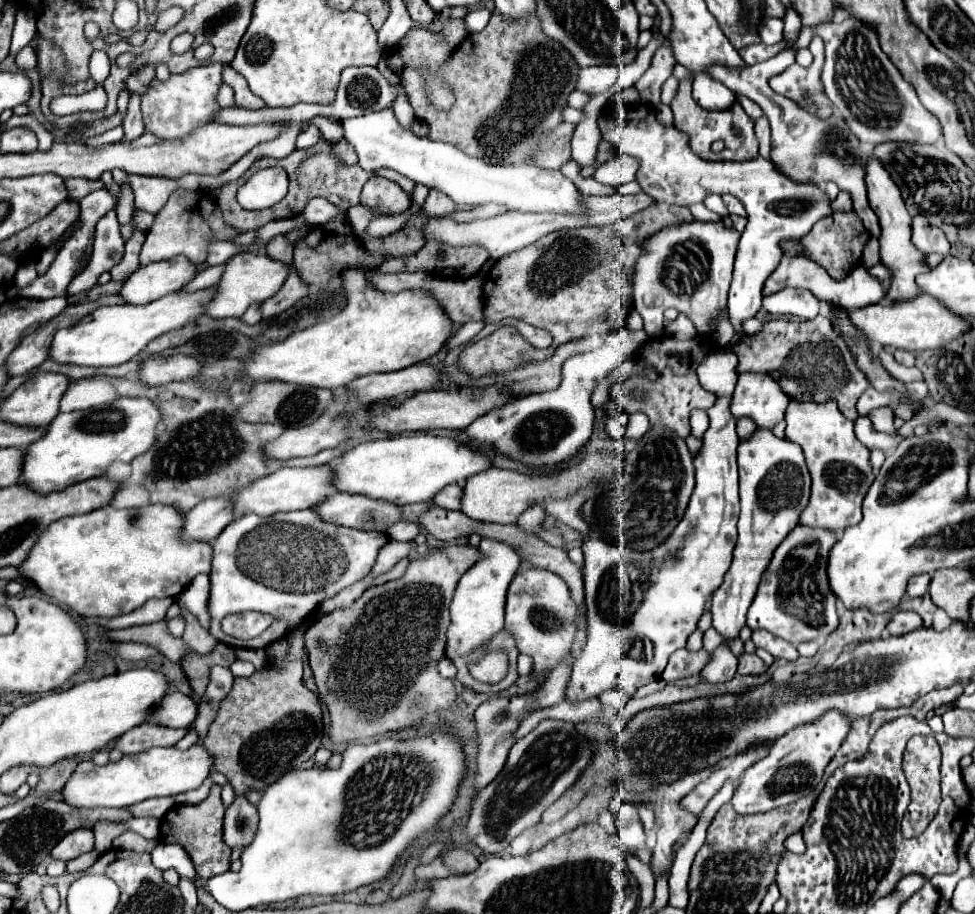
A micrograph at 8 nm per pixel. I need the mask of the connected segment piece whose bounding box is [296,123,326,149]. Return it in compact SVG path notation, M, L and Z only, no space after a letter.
M310 123L310 125L308 125L308 129L306 129L306 131L302 131L302 133L298 135L296 147L298 147L298 149L302 149L302 147L314 147L314 145L316 145L316 143L320 143L320 141L326 141L326 139L324 139L324 135L320 133L320 129L318 129L314 123Z

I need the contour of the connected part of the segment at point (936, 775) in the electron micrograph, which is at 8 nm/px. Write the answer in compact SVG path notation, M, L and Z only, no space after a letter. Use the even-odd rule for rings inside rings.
M940 761L938 767L902 767L910 783L910 805L902 819L902 835L918 837L934 819L940 805Z

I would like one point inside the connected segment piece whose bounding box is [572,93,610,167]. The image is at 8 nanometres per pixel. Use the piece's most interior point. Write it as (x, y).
(587, 136)

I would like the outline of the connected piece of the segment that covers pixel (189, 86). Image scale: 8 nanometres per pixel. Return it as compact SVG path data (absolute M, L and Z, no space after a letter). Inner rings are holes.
M208 63L180 75L170 75L168 81L154 79L148 93L142 97L142 117L146 131L158 135L160 139L180 139L192 133L196 127L208 123L210 117L220 109L216 105L216 93L222 85L222 69L224 63Z

